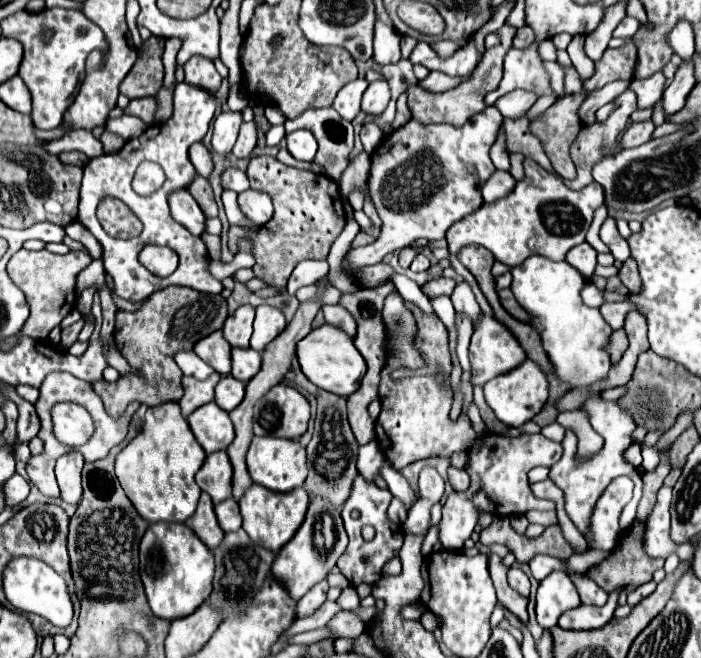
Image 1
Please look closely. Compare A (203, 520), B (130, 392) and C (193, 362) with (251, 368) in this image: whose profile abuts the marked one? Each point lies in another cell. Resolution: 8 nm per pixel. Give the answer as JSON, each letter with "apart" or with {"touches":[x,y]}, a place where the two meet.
{"A":"apart","B":"apart","C":"apart"}

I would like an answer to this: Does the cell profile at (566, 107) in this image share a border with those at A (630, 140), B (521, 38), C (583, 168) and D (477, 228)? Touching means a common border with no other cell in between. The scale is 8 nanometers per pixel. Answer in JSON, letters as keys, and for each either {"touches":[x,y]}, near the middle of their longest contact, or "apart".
{"A":"apart","B":"apart","C":{"touches":[571,157]},"D":{"touches":[557,174]}}

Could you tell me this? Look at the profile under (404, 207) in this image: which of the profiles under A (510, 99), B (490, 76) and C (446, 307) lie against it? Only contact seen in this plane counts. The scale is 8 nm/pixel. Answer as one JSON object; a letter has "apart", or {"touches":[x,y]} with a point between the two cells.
{"A":{"touches":[499,111]},"B":{"touches":[448,123]},"C":"apart"}

